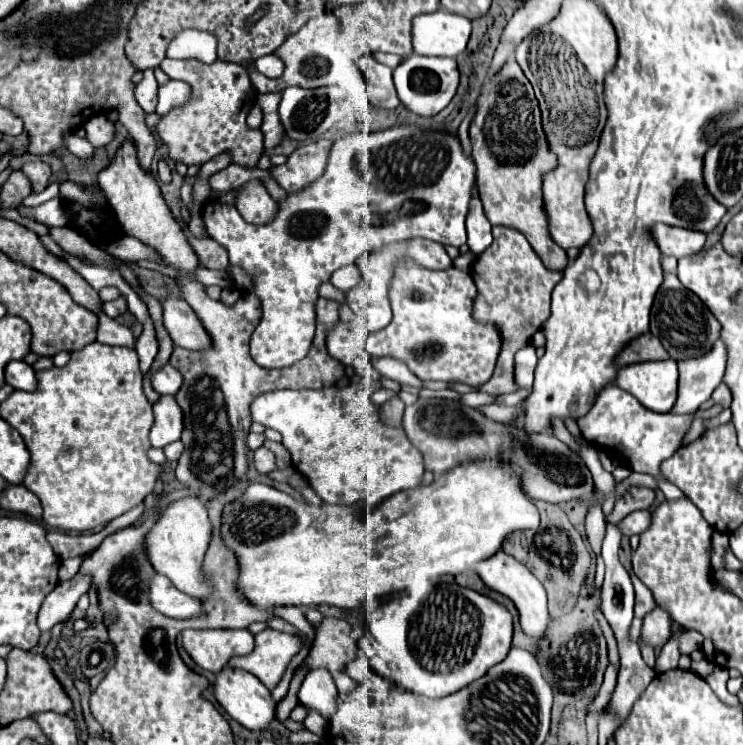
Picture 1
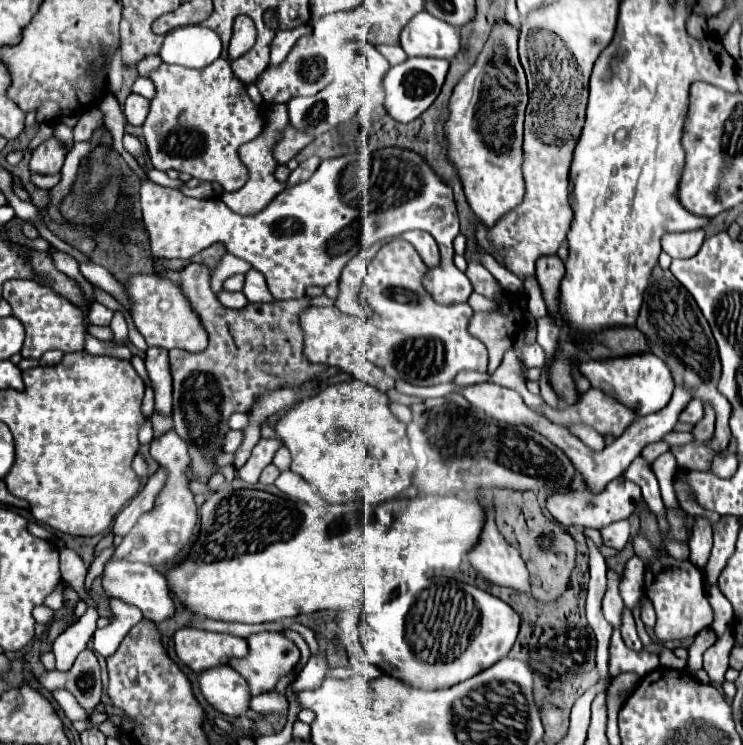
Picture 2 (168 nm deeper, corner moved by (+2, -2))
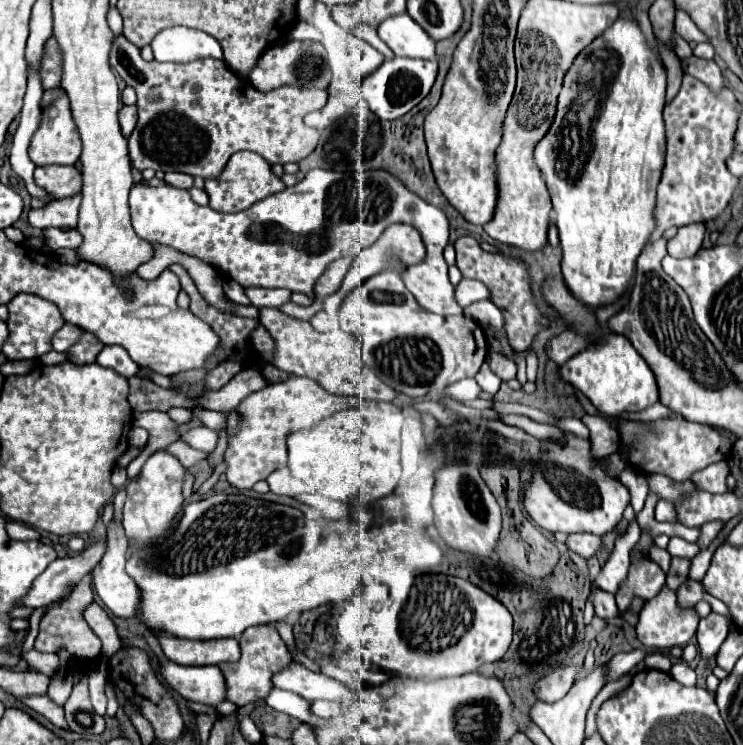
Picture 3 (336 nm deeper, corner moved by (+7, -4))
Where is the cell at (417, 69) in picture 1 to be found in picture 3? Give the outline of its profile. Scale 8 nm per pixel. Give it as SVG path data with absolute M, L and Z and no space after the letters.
M394 57L384 61L368 79L360 81L360 93L364 97L364 101L368 103L370 111L374 111L380 119L384 121L394 121L400 119L402 115L406 115L412 107L416 107L432 89L434 81L436 81L436 73L438 73L438 63L432 61L424 61L424 59L406 59L406 57Z

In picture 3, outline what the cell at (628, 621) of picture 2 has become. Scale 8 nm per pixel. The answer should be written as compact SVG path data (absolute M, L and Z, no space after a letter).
M596 589L596 593L594 593L594 611L596 611L596 615L600 615L606 621L620 617L614 597L602 589Z

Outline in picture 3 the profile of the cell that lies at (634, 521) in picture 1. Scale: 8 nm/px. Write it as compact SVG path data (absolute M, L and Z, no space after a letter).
M574 533L574 535L568 537L566 545L568 545L572 551L576 551L576 553L580 553L580 555L584 555L584 557L588 559L588 557L596 555L596 553L602 549L604 543L602 543L602 537L600 537L600 535Z

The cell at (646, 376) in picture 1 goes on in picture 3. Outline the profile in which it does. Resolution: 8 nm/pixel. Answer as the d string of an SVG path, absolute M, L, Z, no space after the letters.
M608 333L600 345L590 345L586 351L574 355L560 367L560 375L576 389L580 389L600 413L612 417L622 413L636 413L658 403L658 387L652 369L644 357L638 355L632 343L616 333Z

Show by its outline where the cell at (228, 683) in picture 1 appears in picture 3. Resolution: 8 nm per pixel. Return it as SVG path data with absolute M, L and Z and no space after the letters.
M168 661L160 665L160 671L166 683L188 701L196 701L210 707L216 707L226 701L224 675L216 665L184 667Z

